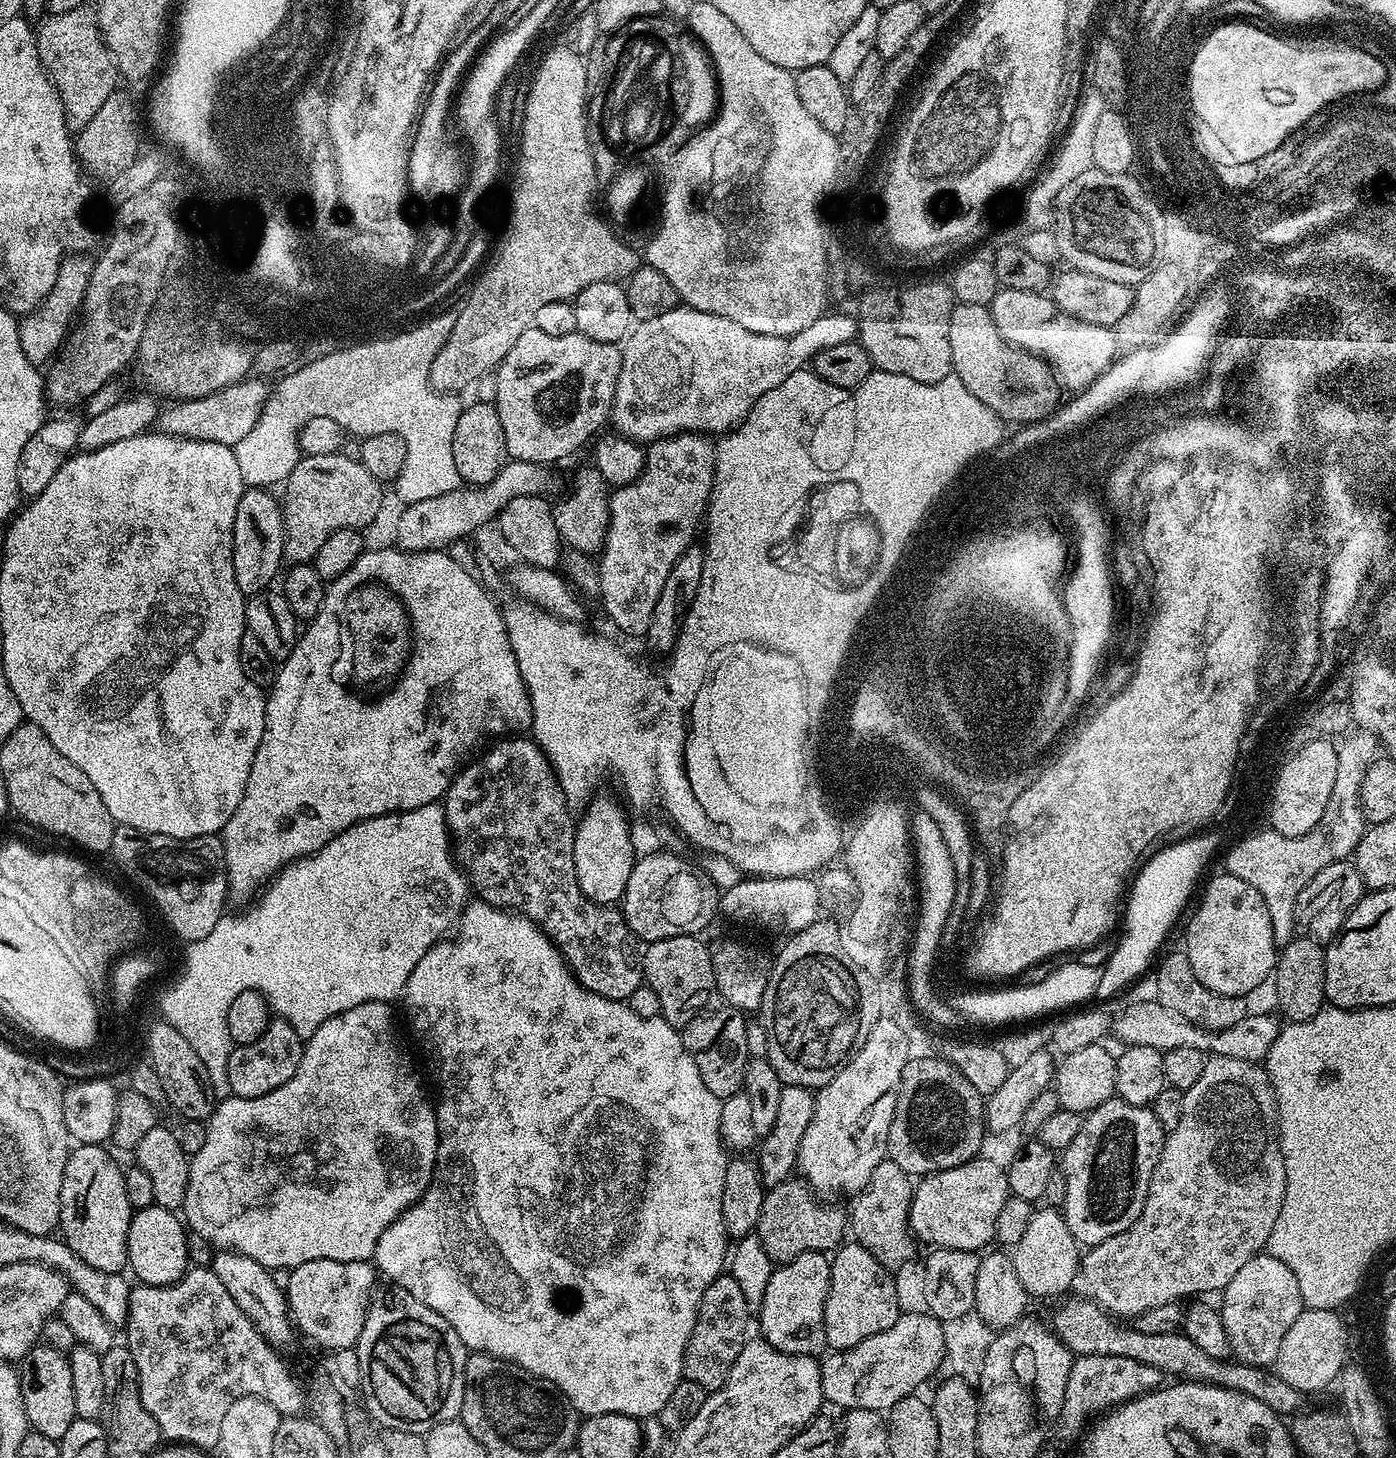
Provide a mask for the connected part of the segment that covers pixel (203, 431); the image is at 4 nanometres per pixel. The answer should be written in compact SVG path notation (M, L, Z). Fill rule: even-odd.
M245 378L237 384L226 386L222 390L205 396L181 400L170 409L163 409L157 417L157 427L169 436L181 436L202 442L218 442L234 446L254 430L254 422L264 409L264 403L270 395L270 388L260 380Z

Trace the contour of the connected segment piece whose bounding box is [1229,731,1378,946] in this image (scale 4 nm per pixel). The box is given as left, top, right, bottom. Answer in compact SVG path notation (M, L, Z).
M1357 731L1348 738L1344 745L1341 743L1336 749L1338 778L1334 782L1334 794L1330 794L1330 802L1326 802L1326 810L1318 826L1314 826L1314 830L1310 830L1304 840L1300 841L1284 840L1281 836L1255 836L1252 840L1245 840L1244 845L1240 844L1229 860L1232 876L1242 878L1242 882L1250 882L1250 886L1262 894L1262 902L1266 902L1266 910L1270 910L1274 942L1278 946L1290 943L1297 935L1298 894L1306 890L1310 878L1334 862L1349 859L1364 837L1366 821L1360 805L1360 787L1368 766L1378 759L1378 741L1376 737L1362 731Z

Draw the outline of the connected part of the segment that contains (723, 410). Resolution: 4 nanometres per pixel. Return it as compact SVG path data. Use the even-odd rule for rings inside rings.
M677 306L674 310L670 310L666 314L658 314L658 318L650 318L649 320L641 320L633 327L630 335L622 344L622 370L618 374L618 386L614 394L614 402L612 403L612 414L610 424L619 435L626 437L627 440L635 440L641 445L648 446L658 440L667 440L669 436L678 436L681 432L698 432L701 434L713 434L712 432L720 432L719 434L727 434L748 417L750 410L754 406L754 402L758 402L758 398L762 398L762 394L766 394L766 390L774 390L774 386L779 386L782 382L786 382L786 378L790 378L790 374L801 371L807 362L815 361L816 355L822 350L826 350L826 346L842 346L843 344L853 343L858 336L858 320L855 315L847 316L844 312L835 312L829 310L810 324L806 326L806 330L802 330L793 336L775 336L774 334L754 334L754 330L746 330L746 326L738 326L738 322L730 322L730 318L722 318L718 314L706 314L702 310L694 310L687 306Z

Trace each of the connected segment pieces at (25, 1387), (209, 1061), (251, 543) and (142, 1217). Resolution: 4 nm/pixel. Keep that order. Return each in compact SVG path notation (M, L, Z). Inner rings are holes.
M47 1342L38 1343L19 1361L18 1375L20 1397L24 1403L29 1429L38 1434L46 1434L46 1438L58 1442L78 1419L74 1410L74 1381L70 1375L67 1355Z
M439 803L418 806L409 812L392 812L389 816L375 816L369 820L363 820L350 826L330 842L326 842L326 846L322 846L312 855L305 856L302 860L293 860L292 863L280 869L263 889L262 895L259 897L260 904L253 903L251 905L253 908L241 920L236 916L231 916L231 914L225 914L221 916L218 926L214 926L214 930L210 930L210 934L206 934L206 938L191 941L185 947L188 949L184 952L184 969L177 974L176 980L170 981L160 992L159 1015L170 1026L174 1026L186 1038L186 1041L190 1042L195 1053L199 1055L199 1059L206 1068L211 1095L216 1098L227 1097L230 1093L228 1063L234 1045L230 1038L230 1030L226 1030L226 1014L230 1011L230 1002L234 1002L234 998L238 998L238 994L242 994L242 990L255 990L255 992L263 994L268 1001L269 1009L274 1010L277 1017L288 1020L290 1026L294 1026L294 1030L301 1038L312 1036L314 1030L318 1030L318 1026L322 1026L322 1022L334 1018L334 1014L342 1014L342 1010L351 1010L354 1006L362 1006L362 1002L395 1001L395 996L397 999L403 993L410 974L414 974L414 966L418 966L418 962L422 962L422 956L453 931L460 915L470 903L468 892L470 893L470 881L458 867L448 823L444 817L443 807Z
M245 487L238 502L238 514L234 514L234 542L232 561L234 562L234 582L245 597L269 591L272 579L279 577L285 563L284 558L284 510L279 499L272 497L267 488Z
M155 1203L149 1208L133 1211L128 1231L128 1268L141 1284L164 1288L178 1282L190 1267L188 1237L181 1217L171 1208L160 1208Z

